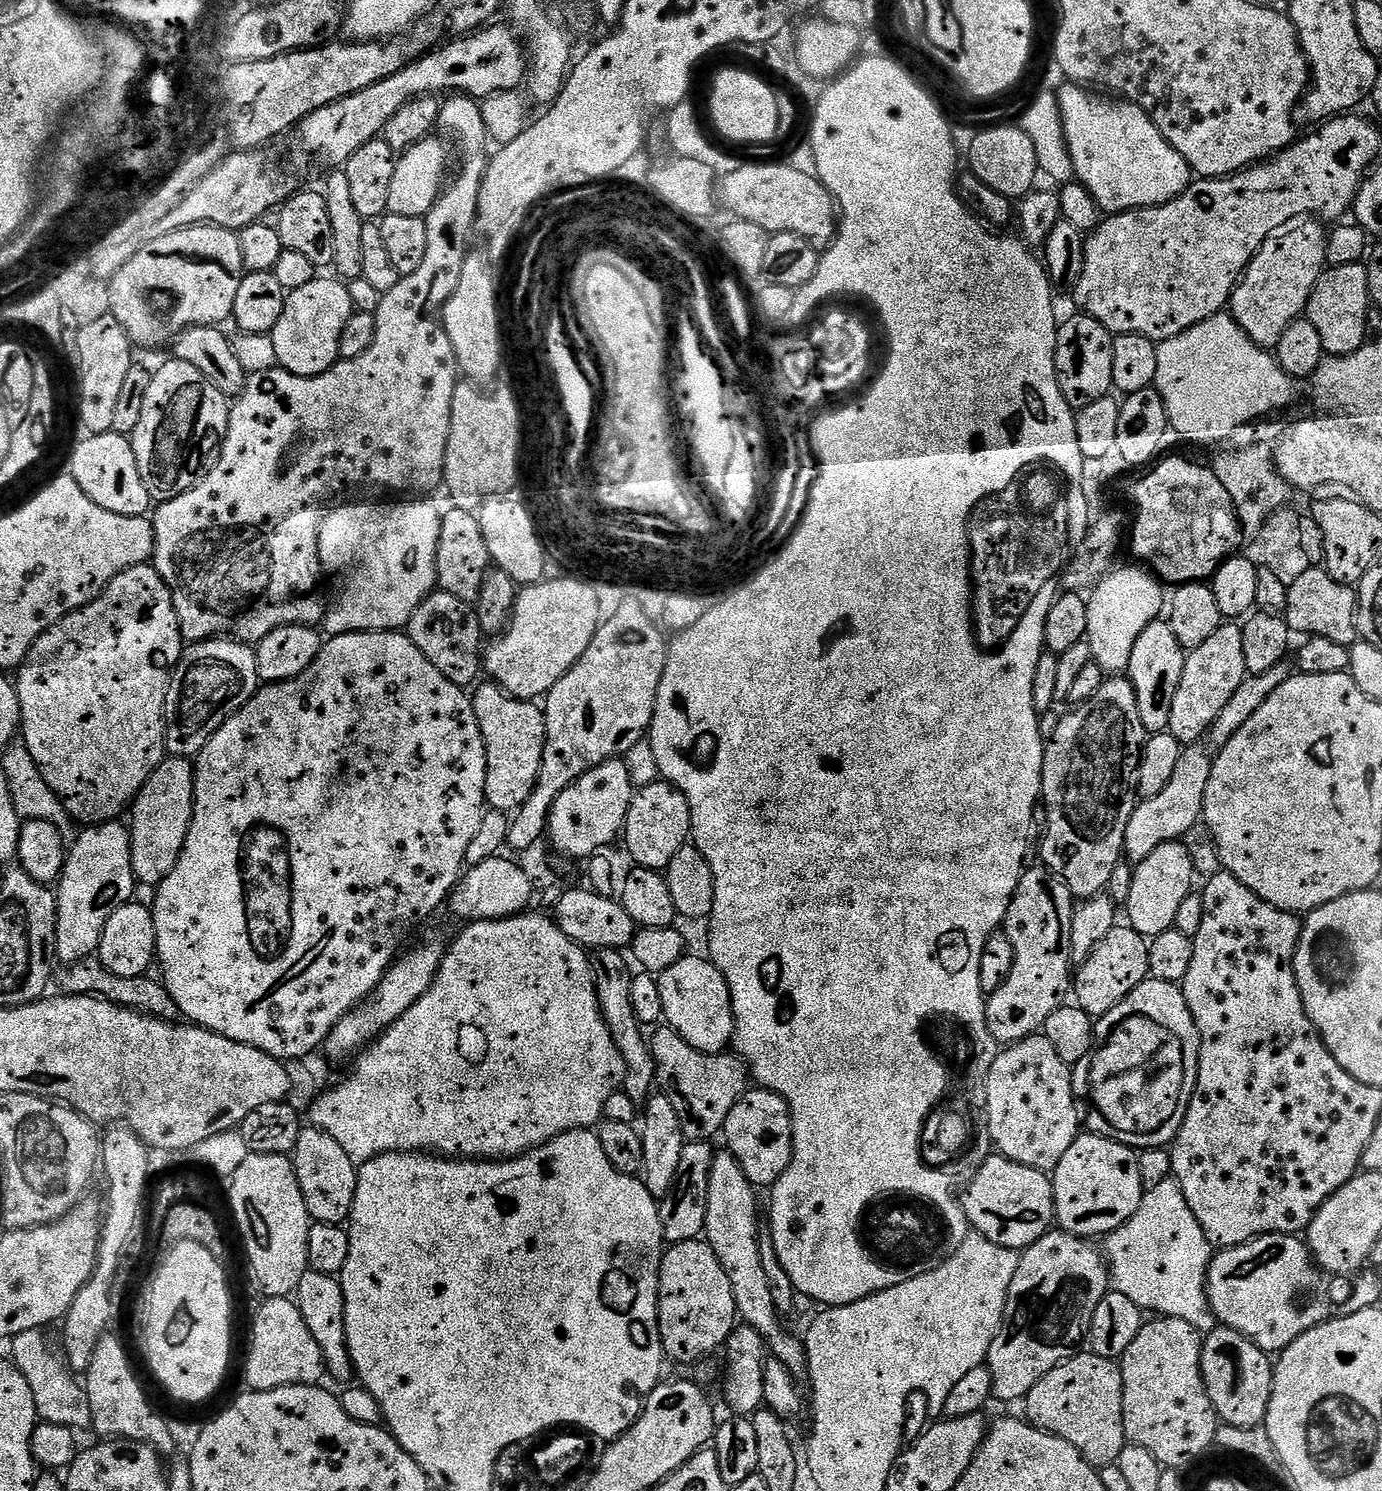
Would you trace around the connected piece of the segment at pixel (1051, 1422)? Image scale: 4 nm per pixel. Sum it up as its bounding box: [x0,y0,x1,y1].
[1022,1350,1126,1470]

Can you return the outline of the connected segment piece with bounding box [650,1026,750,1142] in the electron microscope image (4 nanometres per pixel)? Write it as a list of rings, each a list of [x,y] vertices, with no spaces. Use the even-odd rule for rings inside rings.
[[[660,1026],[653,1032],[656,1033],[653,1036],[651,1033],[650,1047],[652,1056],[656,1060],[656,1084],[662,1095],[670,1098],[670,1106],[674,1106],[674,1110],[678,1110],[678,1122],[682,1122],[685,1141],[703,1140],[708,1142],[713,1139],[711,1136],[719,1137],[724,1130],[726,1114],[730,1114],[730,1110],[734,1110],[734,1102],[738,1102],[738,1098],[742,1098],[744,1093],[749,1091],[748,1067],[735,1054],[711,1056],[694,1050],[694,1046],[690,1046],[690,1042],[681,1038],[673,1028]]]

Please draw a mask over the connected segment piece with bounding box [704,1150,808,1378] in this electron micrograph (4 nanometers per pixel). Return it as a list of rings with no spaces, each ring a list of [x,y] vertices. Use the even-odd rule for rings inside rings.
[[[720,1150],[712,1157],[712,1165],[710,1166],[710,1194],[706,1198],[706,1226],[704,1227],[704,1236],[706,1243],[712,1247],[714,1254],[718,1258],[718,1262],[722,1262],[722,1270],[726,1270],[726,1278],[730,1278],[730,1286],[734,1290],[734,1302],[739,1319],[745,1325],[752,1327],[764,1339],[767,1345],[767,1351],[773,1357],[776,1357],[796,1378],[803,1377],[808,1371],[808,1359],[804,1353],[804,1341],[799,1335],[791,1336],[784,1329],[782,1321],[782,1313],[774,1306],[774,1297],[770,1295],[770,1282],[766,1278],[766,1270],[762,1270],[762,1254],[758,1254],[758,1242],[762,1225],[760,1225],[760,1204],[756,1201],[758,1190],[750,1182],[750,1178],[746,1178],[746,1174],[742,1174],[742,1166],[738,1166],[738,1162],[726,1150]]]

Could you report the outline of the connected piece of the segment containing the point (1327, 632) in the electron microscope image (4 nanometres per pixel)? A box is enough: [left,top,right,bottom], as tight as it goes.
[1286,566,1358,644]

